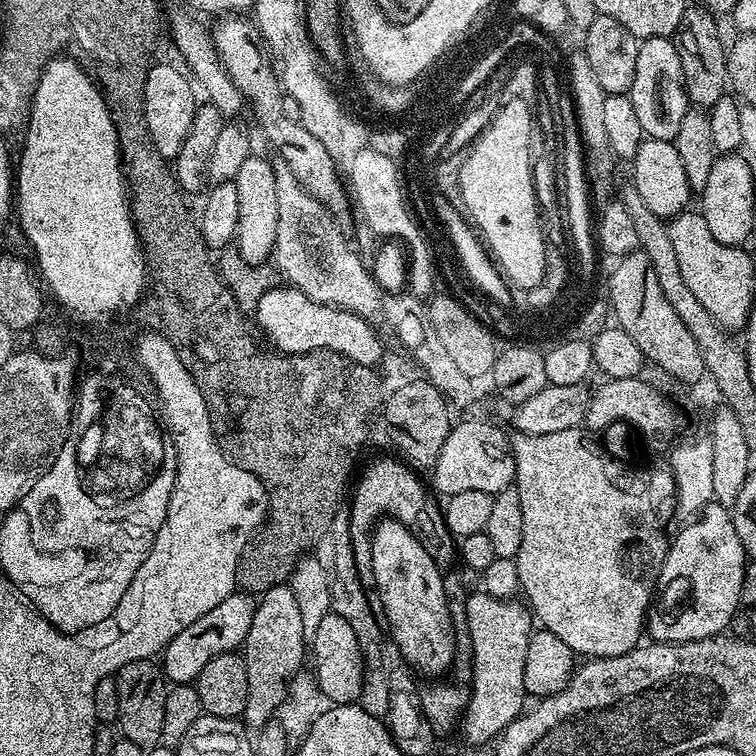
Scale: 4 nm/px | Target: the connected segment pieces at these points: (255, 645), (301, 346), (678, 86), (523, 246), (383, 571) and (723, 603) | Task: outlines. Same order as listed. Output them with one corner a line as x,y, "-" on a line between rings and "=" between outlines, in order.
287,583
275,584
259,597
250,630
242,645
242,655
248,687
242,720
249,729
259,730
277,715
283,700
287,698
291,680
306,664
301,611
=
291,286
271,289
263,294
256,304
255,323
273,340
275,351
291,354
310,350
334,350
342,352
346,358
367,365
379,365
384,344
380,336
371,328
367,319
356,316
346,309
319,304
306,294
=
655,36
640,41
630,95
645,137
650,140
675,141
678,129
682,127
682,118
686,118
690,105
688,92
684,89
682,62
678,58
675,43
669,37
=
501,103
491,122
467,149
460,164
460,196
468,207
467,215
478,229
491,259
513,289
531,290
542,282
547,272
548,241
538,207
537,181
532,178
532,120
534,108
525,103
=
395,518
381,520
374,533
374,582
382,598
383,619
390,633
391,643
393,640
397,650
404,655
403,663
409,669
417,668
424,676
436,676
432,678
443,677
440,675
453,667
453,656
456,653
455,628
448,609
446,590
443,589
445,577
445,573
436,565
434,558
430,558
430,554
424,549
424,543
406,525
=
713,502
685,524
688,525
676,537
671,537
660,576
656,579
654,606
649,607
646,613
647,635
657,644
681,644
721,635
736,608
741,607
740,591
746,557
738,530
734,530
731,511
725,505

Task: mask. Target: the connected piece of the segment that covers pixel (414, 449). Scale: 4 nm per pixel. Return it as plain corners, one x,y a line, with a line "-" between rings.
420,378
420,380
408,380
404,385
402,383
395,388
395,399
389,405
388,416
391,423
386,427
386,435
391,440
391,447
397,448
399,455
413,469
431,470
436,467
438,462
438,454
442,454
442,442
446,442
446,438
450,434
454,420
453,417
448,417
448,410
450,411
450,404
445,399
442,392
439,392
431,381
427,378

